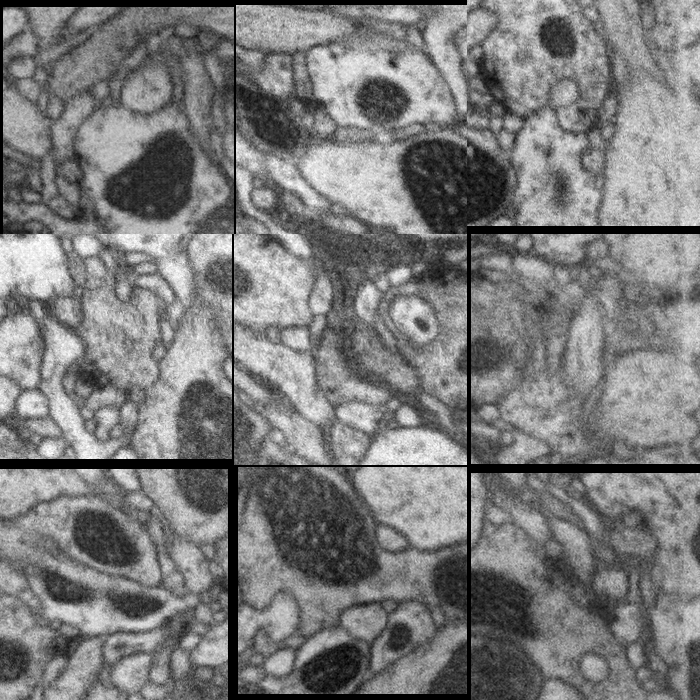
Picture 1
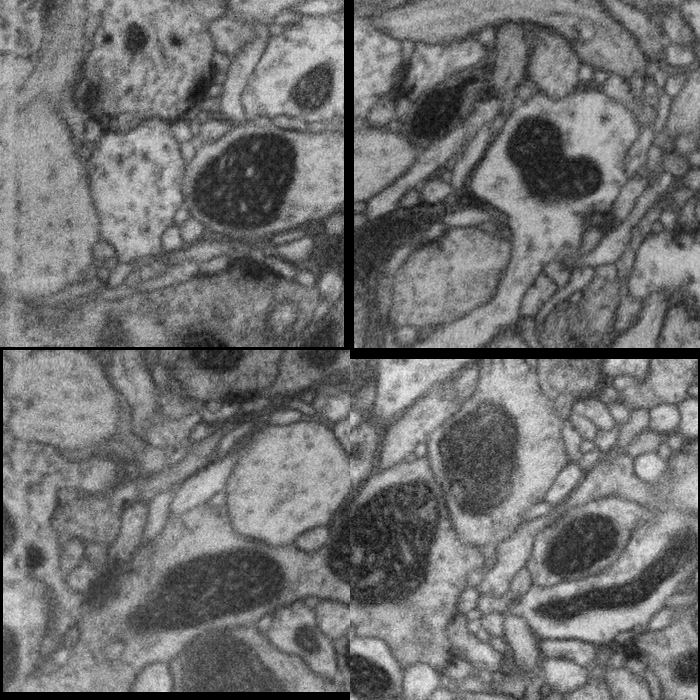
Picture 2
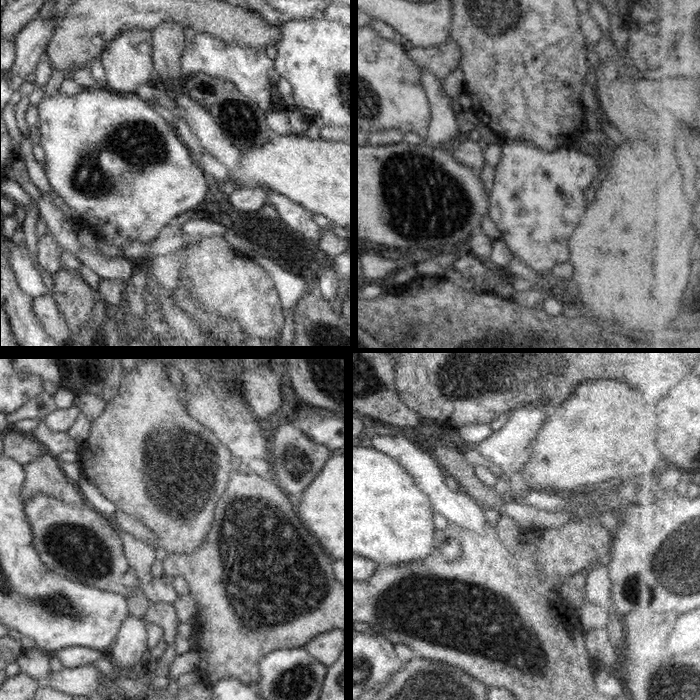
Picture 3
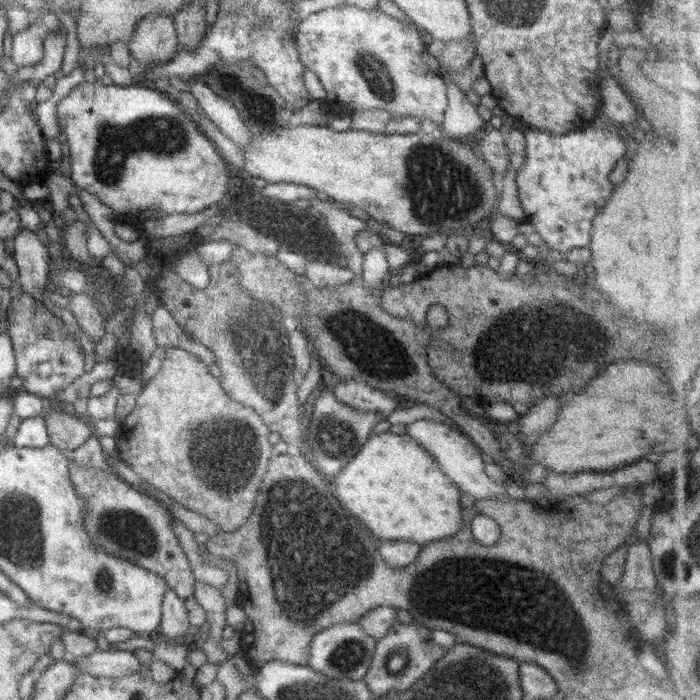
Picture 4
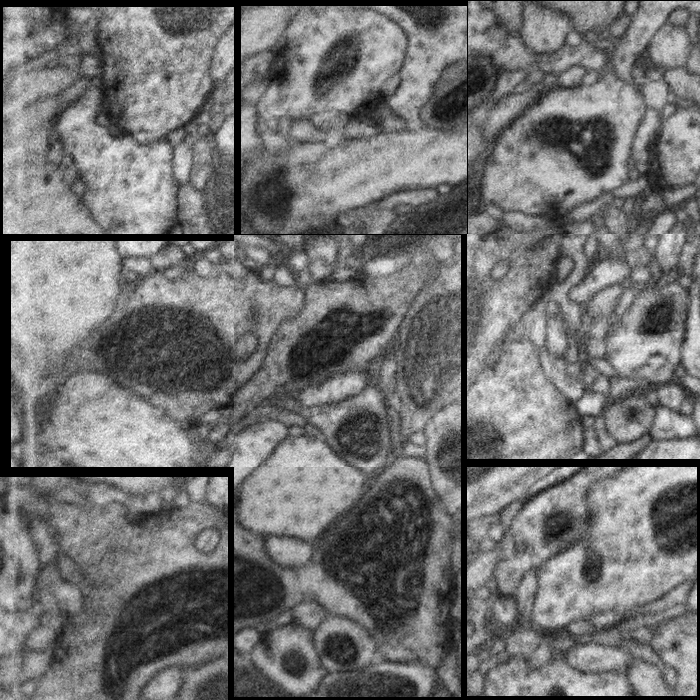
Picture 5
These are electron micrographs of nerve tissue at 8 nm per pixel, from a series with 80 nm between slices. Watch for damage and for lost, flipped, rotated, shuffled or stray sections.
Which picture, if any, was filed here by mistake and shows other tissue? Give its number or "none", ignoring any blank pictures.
none

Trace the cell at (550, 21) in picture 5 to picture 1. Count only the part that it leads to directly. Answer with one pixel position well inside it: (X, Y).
(148, 89)

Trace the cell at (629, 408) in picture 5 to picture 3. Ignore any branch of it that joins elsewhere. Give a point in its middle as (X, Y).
(22, 448)

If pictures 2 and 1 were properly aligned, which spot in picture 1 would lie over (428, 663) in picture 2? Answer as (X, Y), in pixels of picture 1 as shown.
(273, 649)

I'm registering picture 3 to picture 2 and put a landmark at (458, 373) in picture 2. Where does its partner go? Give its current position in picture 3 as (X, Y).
(200, 384)

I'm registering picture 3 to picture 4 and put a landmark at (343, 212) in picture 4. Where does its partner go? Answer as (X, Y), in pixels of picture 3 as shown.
(315, 221)

